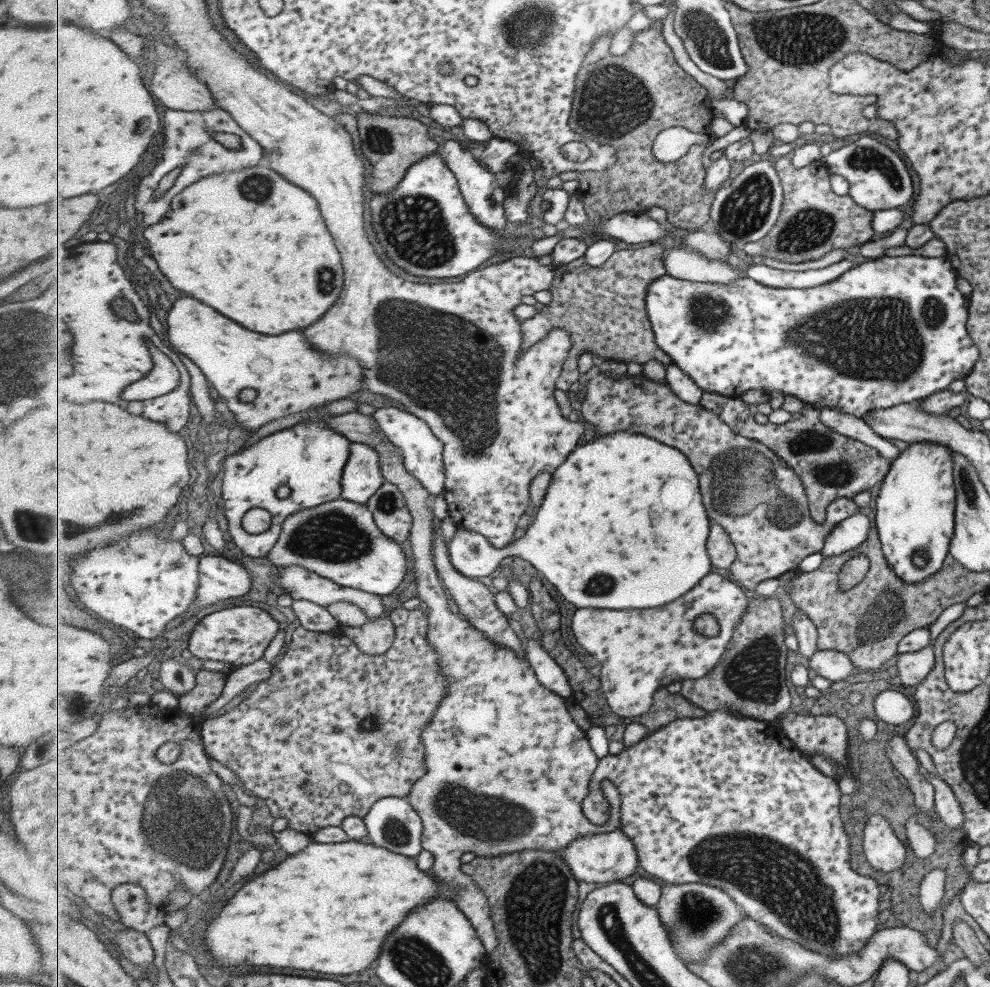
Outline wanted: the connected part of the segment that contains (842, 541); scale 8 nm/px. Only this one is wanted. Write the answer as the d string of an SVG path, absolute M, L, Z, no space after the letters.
M853 514L836 524L825 537L819 557L837 556L847 550L855 550L866 539L869 518L863 514Z

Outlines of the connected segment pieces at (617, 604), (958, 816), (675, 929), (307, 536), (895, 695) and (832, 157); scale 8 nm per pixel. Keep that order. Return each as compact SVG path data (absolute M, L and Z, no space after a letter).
M621 431L613 435L596 436L597 440L585 446L579 446L579 452L575 450L571 454L571 460L563 464L553 474L551 488L545 496L543 506L539 508L535 522L528 525L527 532L510 544L506 551L510 556L518 556L527 560L538 571L543 579L554 585L560 596L571 602L577 608L611 608L611 610L627 610L627 608L647 609L655 606L665 606L677 598L686 595L690 590L697 587L707 575L711 574L712 560L709 553L709 532L711 532L711 522L709 514L703 506L703 496L699 492L699 478L697 472L693 470L691 462L683 452L677 448L671 448L663 441L651 438L650 436L638 435L629 431Z
M928 775L928 782L934 789L934 812L947 828L962 828L963 811L953 795L953 792L937 777L937 775Z
M700 882L677 884L666 883L662 897L655 905L678 957L685 962L704 960L712 948L726 940L738 922L746 919L746 913L735 899L722 888Z
M339 498L296 512L283 524L277 544L265 555L272 566L299 565L346 588L389 596L407 576L407 554L378 527L366 504Z
M889 689L878 693L872 705L879 721L893 727L905 724L915 713L907 697L899 691Z
M863 136L851 144L834 148L819 160L830 173L845 178L848 184L847 195L855 204L868 211L889 210L909 203L913 196L913 186L903 160L893 150L877 140Z

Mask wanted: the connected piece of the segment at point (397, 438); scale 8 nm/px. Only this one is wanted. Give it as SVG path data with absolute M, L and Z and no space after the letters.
M379 407L373 415L380 429L393 444L400 448L407 470L423 483L434 501L442 498L446 492L444 444L435 436L427 422L410 412L395 407Z

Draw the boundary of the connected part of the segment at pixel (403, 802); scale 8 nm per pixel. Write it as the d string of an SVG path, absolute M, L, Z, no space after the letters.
M390 796L378 800L373 808L364 816L367 825L367 841L382 848L387 848L390 852L403 854L413 859L418 859L423 853L422 836L424 833L424 822L408 797Z

